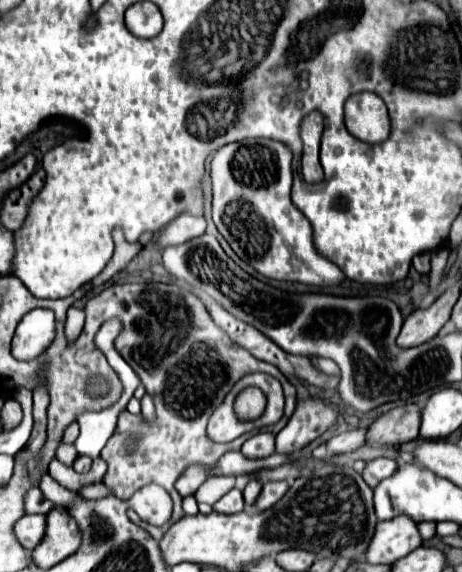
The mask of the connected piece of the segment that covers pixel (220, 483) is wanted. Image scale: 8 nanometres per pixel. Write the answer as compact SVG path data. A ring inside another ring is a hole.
M212 476L212 478L208 478L208 480L196 490L194 496L196 496L198 502L214 504L214 502L218 502L234 484L236 484L236 478L234 478L234 476Z

